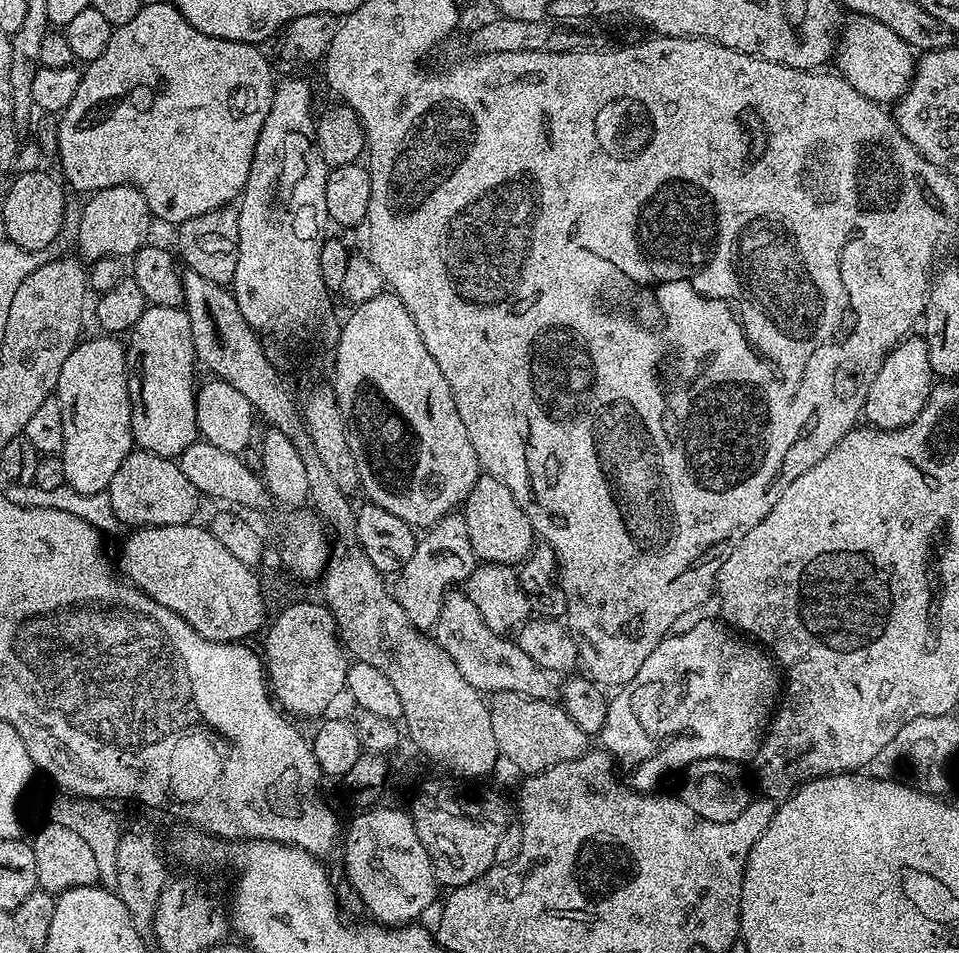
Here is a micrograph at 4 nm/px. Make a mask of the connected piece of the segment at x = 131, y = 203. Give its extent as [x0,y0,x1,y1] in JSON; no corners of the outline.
[76,184,154,262]

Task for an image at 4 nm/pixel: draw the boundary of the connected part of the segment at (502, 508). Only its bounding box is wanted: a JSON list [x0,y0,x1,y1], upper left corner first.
[462,474,534,564]

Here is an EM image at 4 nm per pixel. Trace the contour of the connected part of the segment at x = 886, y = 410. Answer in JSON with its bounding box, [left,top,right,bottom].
[862,335,934,429]

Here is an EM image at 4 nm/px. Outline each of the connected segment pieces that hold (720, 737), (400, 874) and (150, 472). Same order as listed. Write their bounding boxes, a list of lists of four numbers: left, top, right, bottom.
[[598,619,782,793],[342,806,438,926],[108,450,202,529]]

